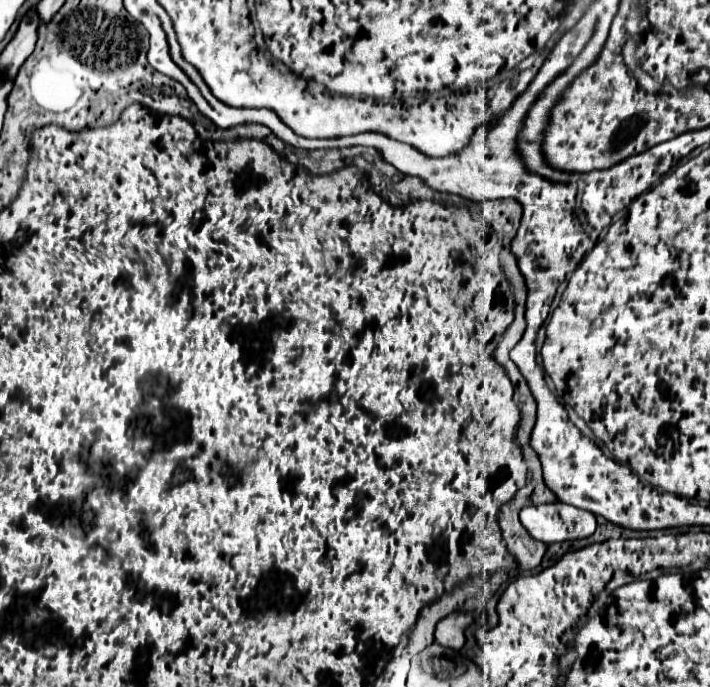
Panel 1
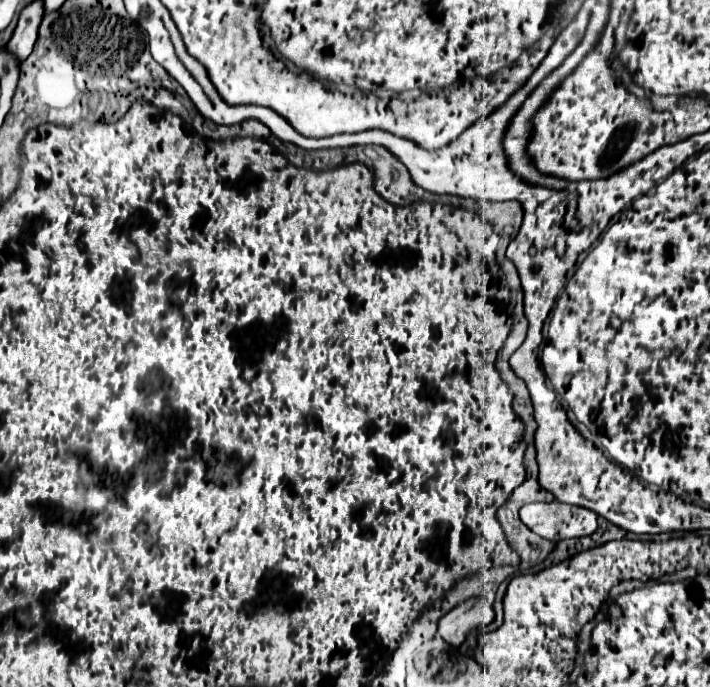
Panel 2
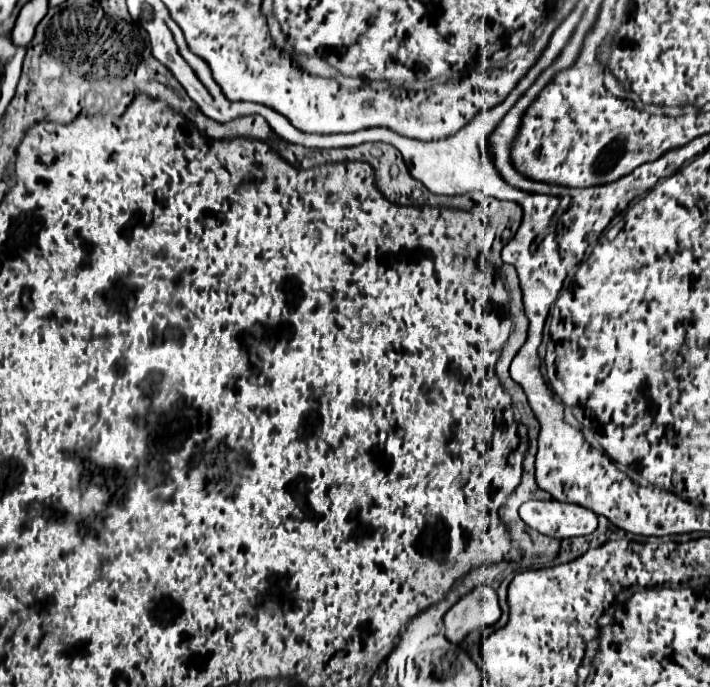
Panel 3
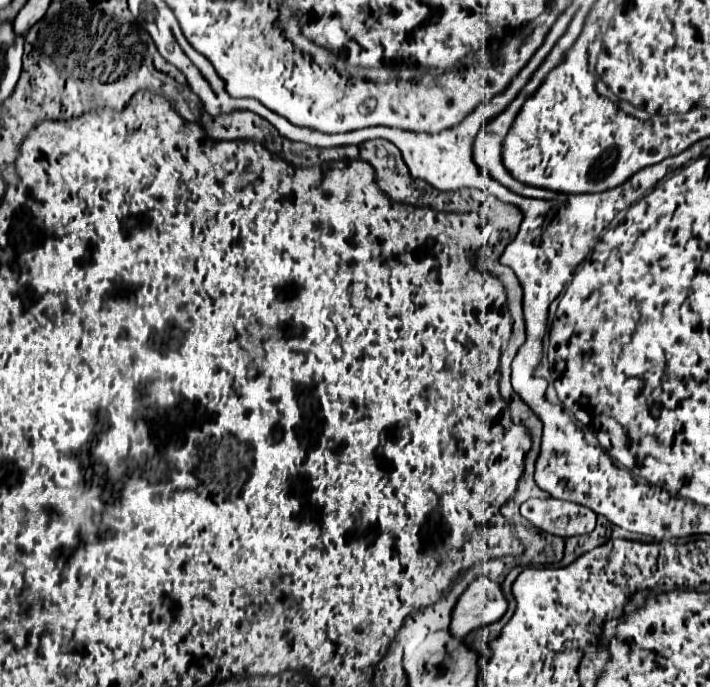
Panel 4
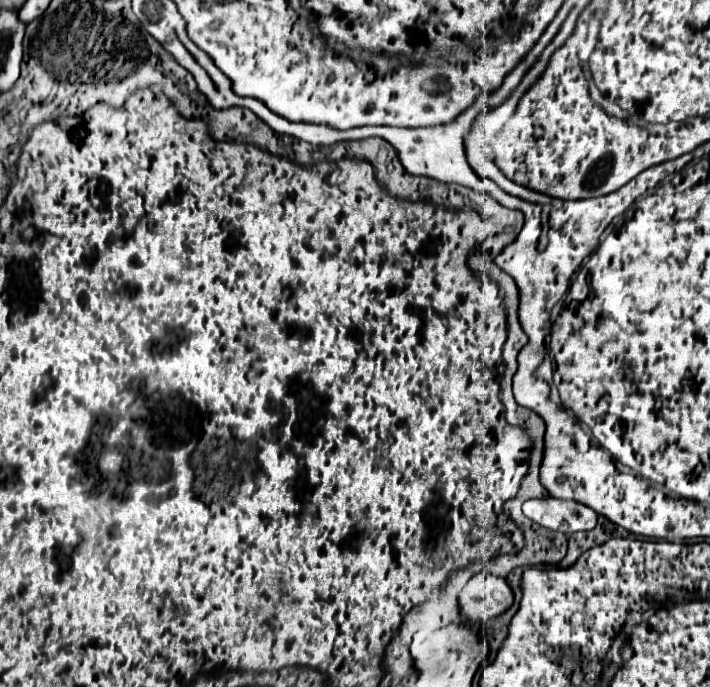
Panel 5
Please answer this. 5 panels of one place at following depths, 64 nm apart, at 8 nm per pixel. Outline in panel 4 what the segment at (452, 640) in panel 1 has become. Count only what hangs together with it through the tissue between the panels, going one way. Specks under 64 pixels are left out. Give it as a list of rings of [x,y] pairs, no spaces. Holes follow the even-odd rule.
[[[482,576],[458,598],[448,630],[454,638],[464,638],[468,632],[500,620],[506,608],[508,604],[500,586]]]

